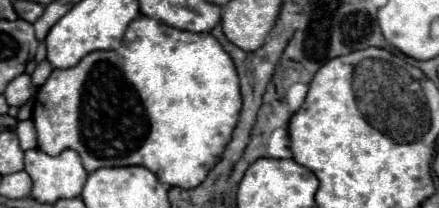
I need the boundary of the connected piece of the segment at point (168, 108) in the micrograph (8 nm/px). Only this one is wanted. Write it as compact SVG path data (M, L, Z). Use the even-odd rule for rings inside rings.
M138 16L126 30L124 38L122 38L122 44L116 48L116 50L108 50L108 52L90 52L88 56L84 56L80 60L80 64L76 64L74 68L66 68L66 70L54 70L48 78L48 82L44 86L40 86L38 94L36 94L36 100L34 100L34 110L32 110L32 120L36 124L36 130L38 130L38 148L50 156L56 156L60 154L62 150L66 148L72 148L80 154L82 158L82 164L88 172L94 172L98 168L104 168L104 166L144 166L148 168L150 172L154 172L158 176L158 180L162 184L168 184L168 186L178 186L178 188L184 188L184 190L190 190L190 188L196 188L200 186L208 172L220 162L222 158L222 152L226 148L226 144L230 142L232 138L232 132L238 124L238 116L240 116L240 108L242 108L242 98L240 98L240 82L238 82L238 72L234 68L234 62L232 58L228 56L228 52L220 46L220 42L204 32L204 34L194 34L194 32L186 32L186 30L178 30L178 28L172 28L164 22L158 22L154 18L148 18L148 16Z

